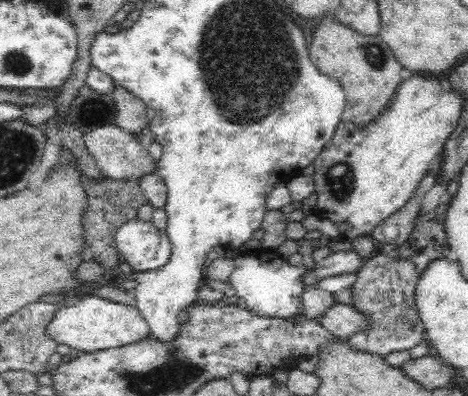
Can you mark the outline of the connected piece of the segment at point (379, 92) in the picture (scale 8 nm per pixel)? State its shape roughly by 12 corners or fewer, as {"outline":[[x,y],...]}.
{"outline":[[338,21],[315,31],[309,55],[339,81],[341,121],[384,111],[405,75],[378,35]]}

